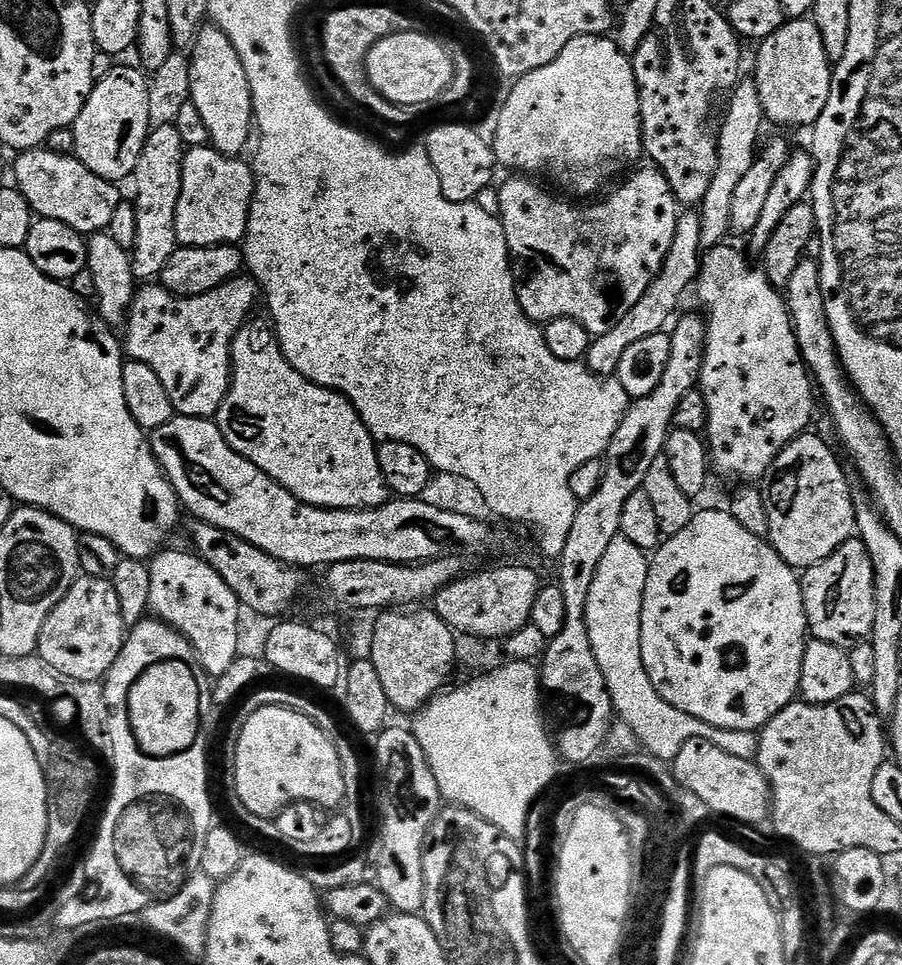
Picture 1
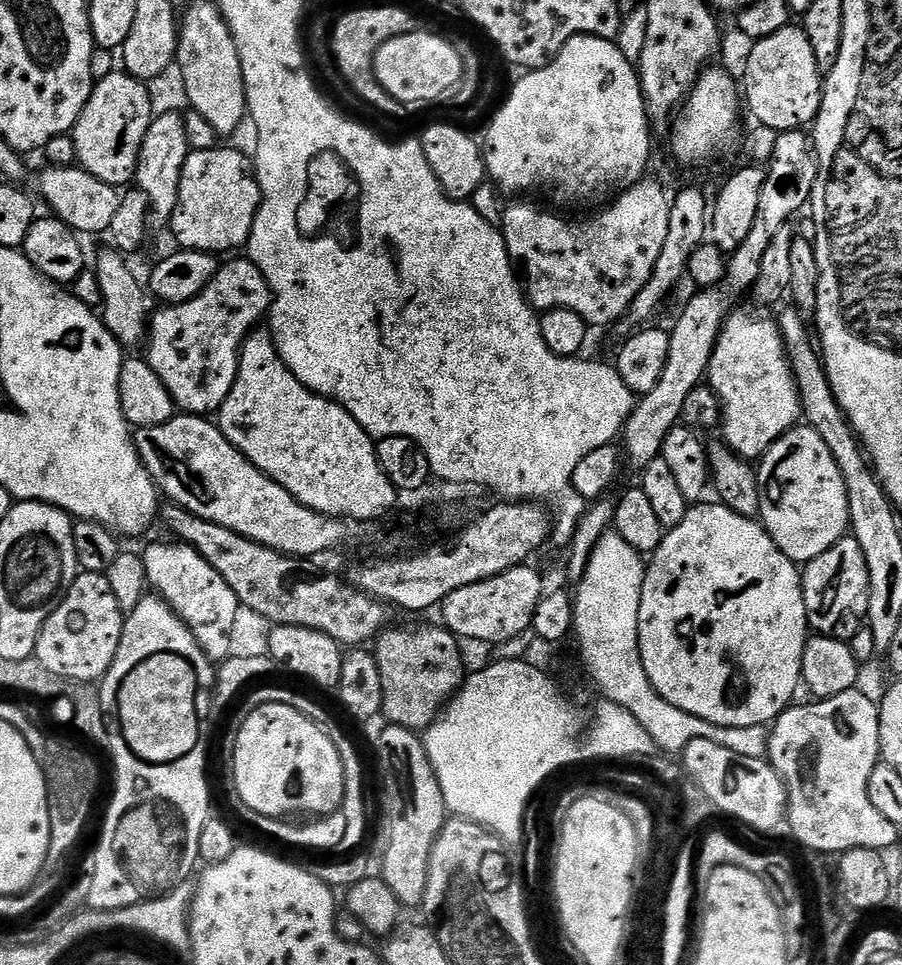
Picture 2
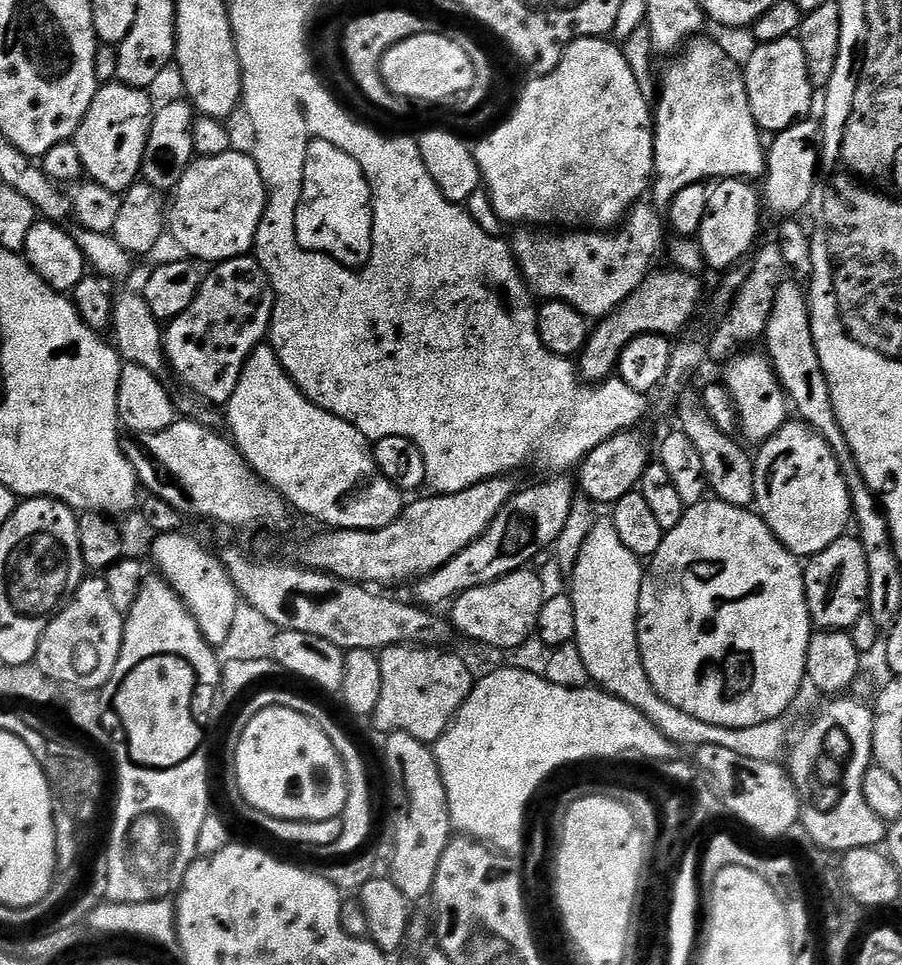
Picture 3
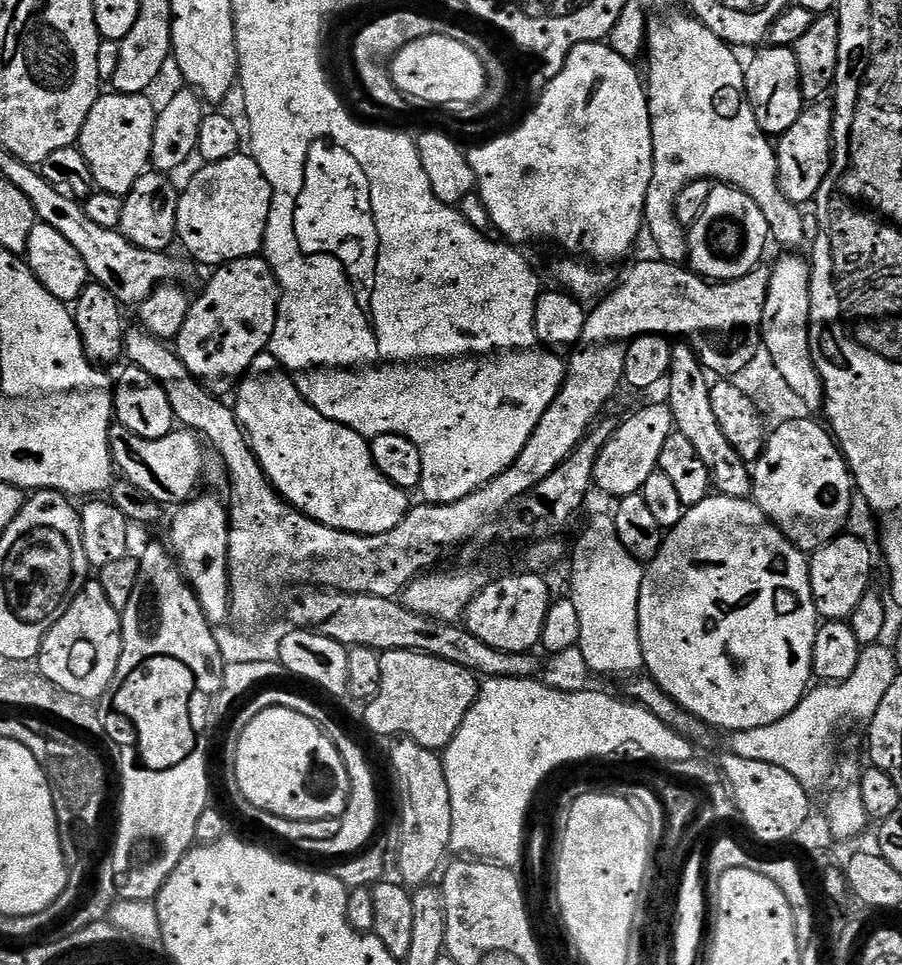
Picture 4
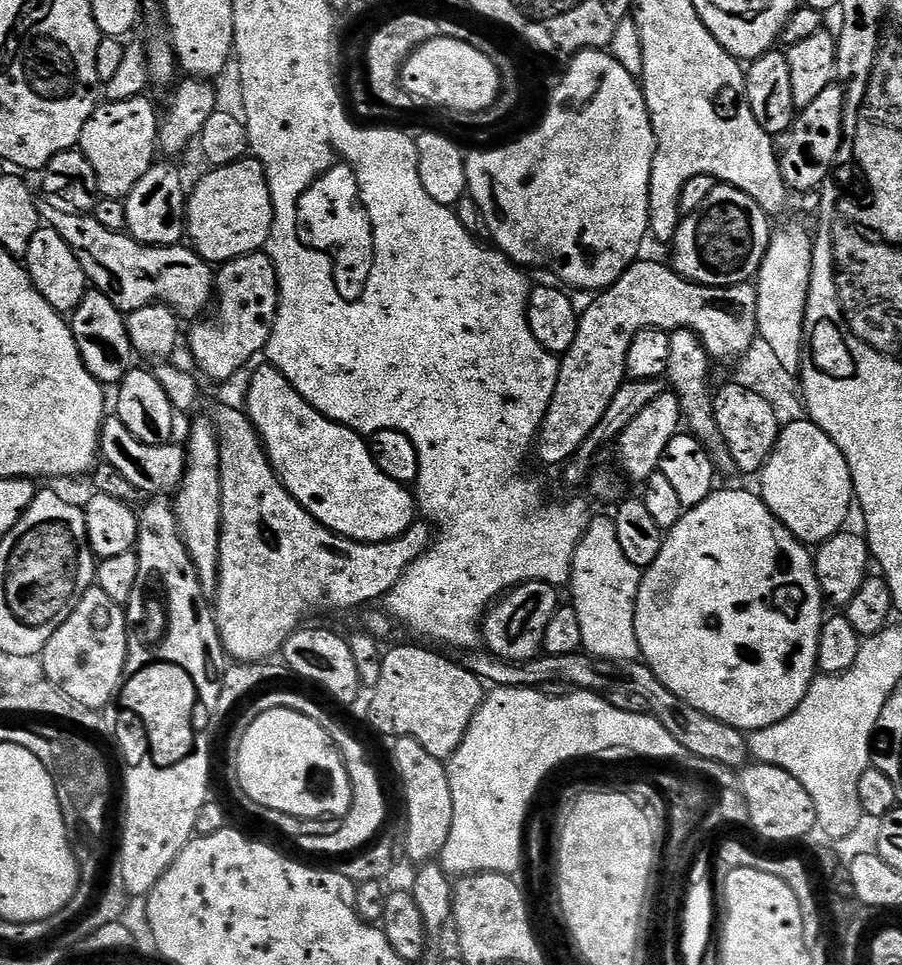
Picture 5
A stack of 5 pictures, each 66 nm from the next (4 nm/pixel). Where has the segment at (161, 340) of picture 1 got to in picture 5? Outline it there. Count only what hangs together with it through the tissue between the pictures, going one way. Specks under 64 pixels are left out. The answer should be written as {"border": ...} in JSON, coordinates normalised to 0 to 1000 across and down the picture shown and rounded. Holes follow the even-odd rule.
{"border":[[[292,260],[278,261],[275,265],[252,269],[243,275],[238,283],[237,323],[244,327],[232,326],[222,330],[212,337],[213,345],[207,345],[206,356],[217,372],[217,377],[235,394],[253,394],[265,381],[271,381],[284,368],[292,366],[297,359],[297,351],[304,342],[304,334],[310,316],[310,293],[306,287],[306,277]]]}

